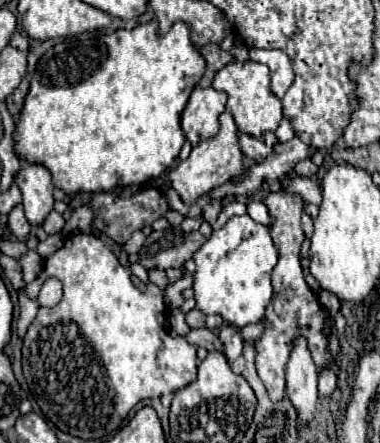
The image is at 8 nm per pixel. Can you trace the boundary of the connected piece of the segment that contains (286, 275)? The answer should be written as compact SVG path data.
M270 193L264 199L270 215L274 217L274 223L270 225L270 235L274 239L274 245L280 253L280 259L276 267L272 269L272 285L274 285L274 297L266 309L264 315L264 331L262 335L254 341L256 349L256 371L270 395L272 401L282 401L286 397L286 379L284 379L284 369L288 363L288 357L292 353L292 345L296 337L308 339L308 349L312 353L312 359L322 371L332 363L332 355L328 351L328 337L324 335L326 327L326 309L320 305L318 297L312 293L308 283L304 281L302 265L300 265L300 245L304 241L304 231L300 225L300 215L304 201L298 195L290 193Z

